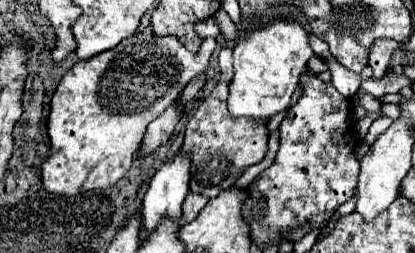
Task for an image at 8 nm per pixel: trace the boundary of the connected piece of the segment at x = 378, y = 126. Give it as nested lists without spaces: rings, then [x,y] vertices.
[[[381,117],[373,121],[364,140],[369,145],[372,145],[375,142],[376,138],[380,134],[382,134],[382,132],[385,132],[387,128],[389,128],[391,123],[392,123],[392,120],[389,117]]]

